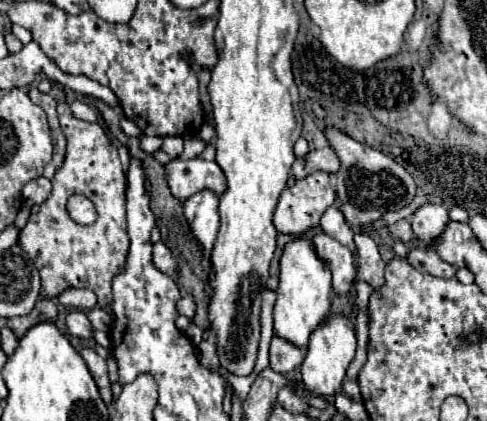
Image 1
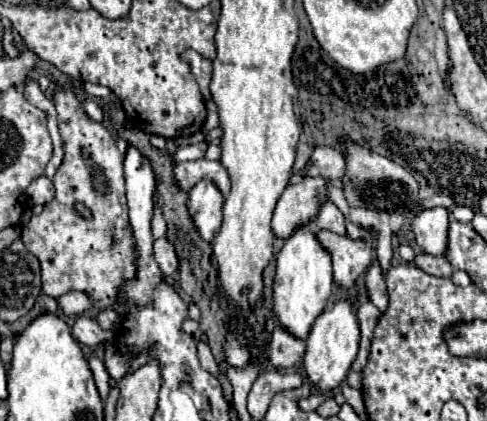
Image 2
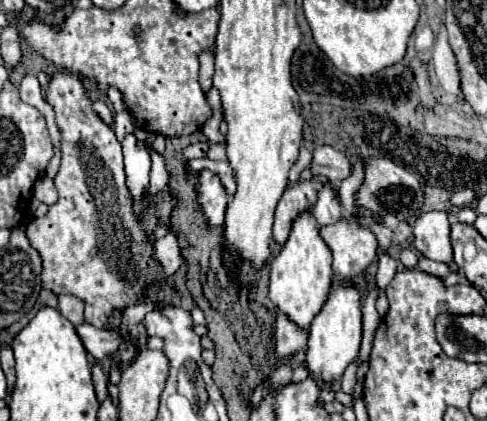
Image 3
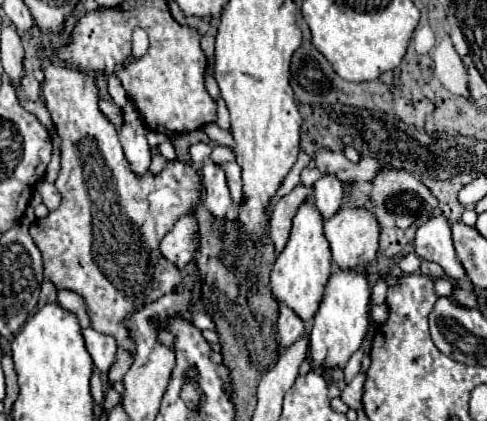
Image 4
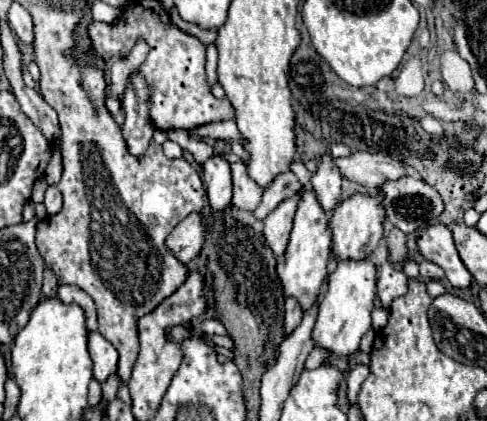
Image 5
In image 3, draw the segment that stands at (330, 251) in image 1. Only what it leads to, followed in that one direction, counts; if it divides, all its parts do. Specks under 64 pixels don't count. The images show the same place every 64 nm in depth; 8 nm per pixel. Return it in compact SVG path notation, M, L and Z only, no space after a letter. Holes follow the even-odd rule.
M354 216L340 218L338 222L320 228L320 236L332 250L334 274L342 278L356 276L376 258L376 234L362 226Z

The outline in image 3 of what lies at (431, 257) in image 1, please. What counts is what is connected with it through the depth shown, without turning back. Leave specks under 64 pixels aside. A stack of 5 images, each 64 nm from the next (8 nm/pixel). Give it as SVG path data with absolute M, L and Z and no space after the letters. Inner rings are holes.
M420 258L418 268L430 276L436 276L436 278L446 278L450 274L450 268L446 264L440 264L440 262L434 262L428 258Z

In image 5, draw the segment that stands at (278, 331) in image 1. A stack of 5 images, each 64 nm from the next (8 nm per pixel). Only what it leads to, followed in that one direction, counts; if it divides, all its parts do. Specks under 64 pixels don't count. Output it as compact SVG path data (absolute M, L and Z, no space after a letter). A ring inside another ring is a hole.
M304 188L300 192L298 210L294 216L294 228L290 234L290 242L282 260L282 270L276 270L284 288L286 296L296 296L302 304L302 310L308 310L322 288L322 282L328 276L328 258L332 250L332 230L330 230L330 218L326 216L324 208L318 202L318 196L312 188Z

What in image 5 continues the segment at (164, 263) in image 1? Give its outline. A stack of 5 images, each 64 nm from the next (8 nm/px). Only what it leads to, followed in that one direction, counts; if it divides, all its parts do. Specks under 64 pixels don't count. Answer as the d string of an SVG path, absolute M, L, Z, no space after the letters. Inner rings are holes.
M198 212L188 214L176 228L174 232L168 236L166 240L168 248L172 250L172 254L188 264L192 258L198 256L198 252L202 250L204 244L204 228L202 228L202 216Z

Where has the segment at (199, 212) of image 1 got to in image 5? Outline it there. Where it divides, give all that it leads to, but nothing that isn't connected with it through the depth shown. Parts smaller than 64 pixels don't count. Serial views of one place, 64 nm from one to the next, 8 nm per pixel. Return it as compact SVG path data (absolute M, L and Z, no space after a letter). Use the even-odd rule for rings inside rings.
M214 154L202 164L202 184L208 194L208 202L216 210L224 210L232 200L232 174L230 162L222 154Z

